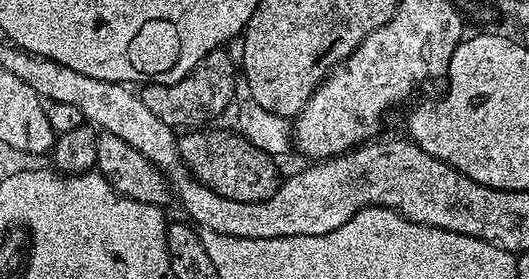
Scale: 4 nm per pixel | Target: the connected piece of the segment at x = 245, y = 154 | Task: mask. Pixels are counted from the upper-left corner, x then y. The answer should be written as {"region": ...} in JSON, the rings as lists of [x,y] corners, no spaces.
{"region":[[[189,130],[179,140],[181,161],[189,167],[194,180],[215,190],[215,194],[223,194],[223,198],[231,198],[235,202],[263,202],[271,198],[282,181],[273,165],[276,164],[274,157],[257,149],[236,131],[209,131]]]}

